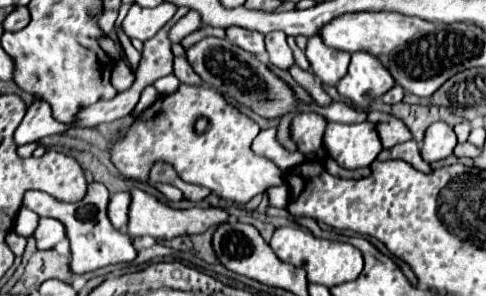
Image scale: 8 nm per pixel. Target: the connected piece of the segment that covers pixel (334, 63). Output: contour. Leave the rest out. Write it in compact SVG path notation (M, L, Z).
M322 36L308 38L306 56L312 64L312 72L328 86L336 86L338 80L346 76L348 64L352 58L350 52L342 52L342 50L326 46Z

